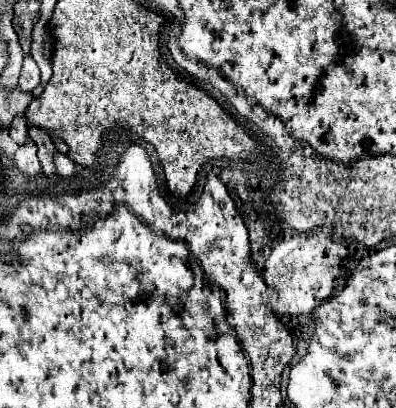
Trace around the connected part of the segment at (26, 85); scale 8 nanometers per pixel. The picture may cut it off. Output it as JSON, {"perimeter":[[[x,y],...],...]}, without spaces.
{"perimeter":[[[27,54],[23,58],[23,68],[21,68],[21,78],[19,78],[19,88],[25,92],[31,92],[39,86],[39,68],[35,60]]]}

